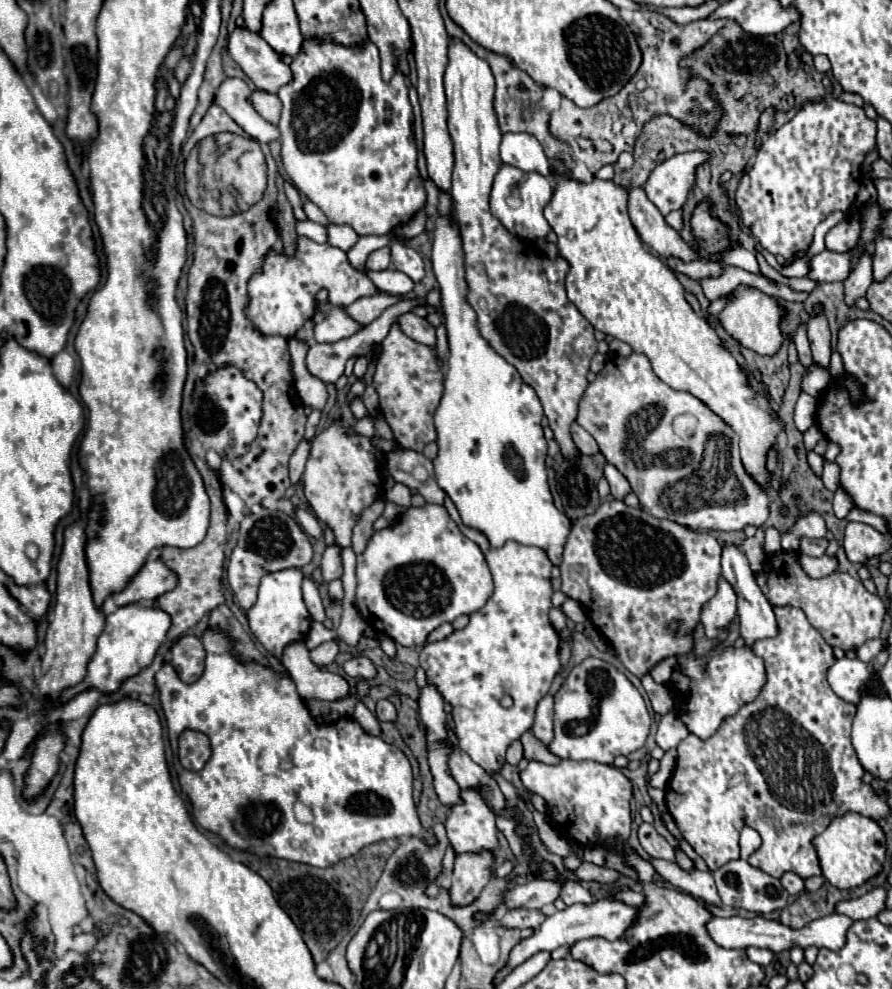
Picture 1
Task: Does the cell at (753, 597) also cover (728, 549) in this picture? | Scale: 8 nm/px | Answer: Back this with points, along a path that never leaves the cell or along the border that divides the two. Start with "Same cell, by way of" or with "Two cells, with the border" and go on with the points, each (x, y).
Same cell, by way of (739, 567)

